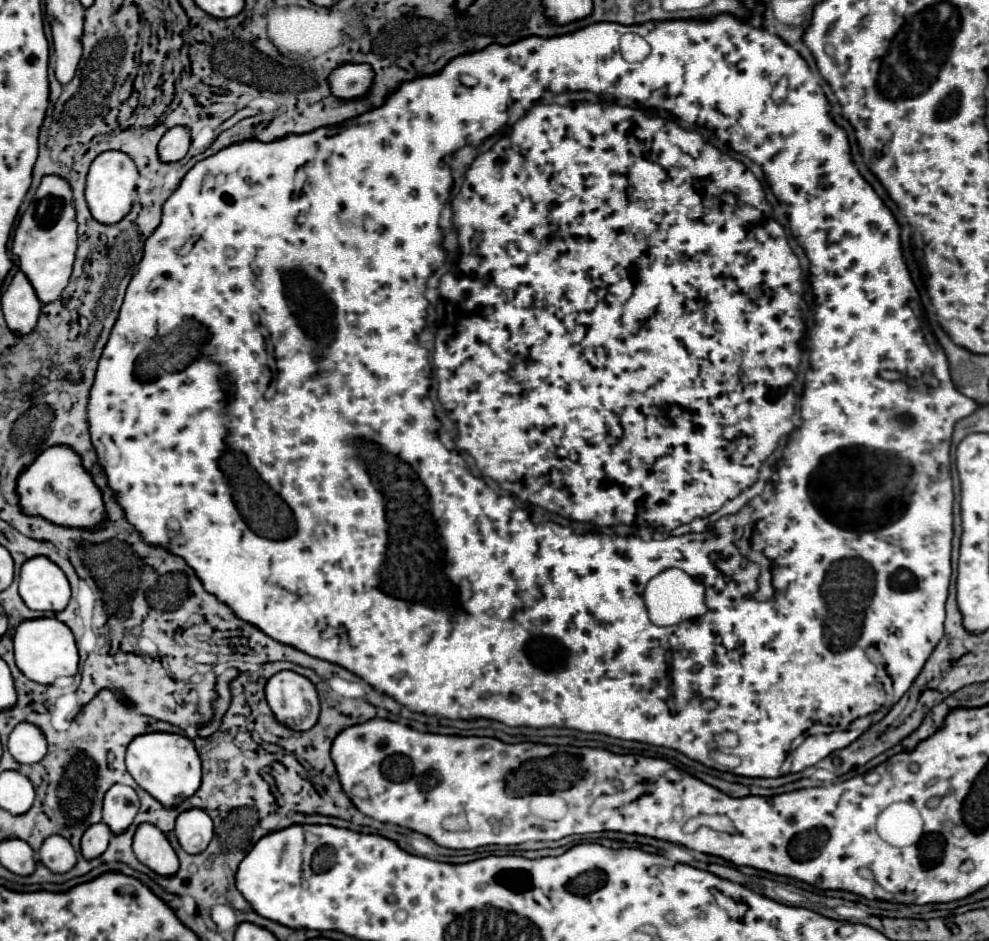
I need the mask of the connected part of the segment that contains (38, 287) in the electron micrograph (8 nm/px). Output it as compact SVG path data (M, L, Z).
M45 176L27 212L21 216L15 228L11 252L19 256L19 268L31 282L41 304L49 304L59 298L73 270L77 252L77 222L71 200L71 188L63 178Z

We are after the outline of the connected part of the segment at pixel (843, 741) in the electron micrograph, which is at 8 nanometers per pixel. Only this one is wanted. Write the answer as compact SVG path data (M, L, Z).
M839 730L831 734L817 734L817 736L807 736L801 746L793 750L793 760L791 760L791 772L801 772L819 760L827 758L833 750L841 750L855 742L863 730Z

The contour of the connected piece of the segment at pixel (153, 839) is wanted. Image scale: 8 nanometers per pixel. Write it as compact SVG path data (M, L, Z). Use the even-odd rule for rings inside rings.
M141 824L133 838L133 852L137 860L149 866L159 876L173 876L179 870L179 860L169 840L157 826Z

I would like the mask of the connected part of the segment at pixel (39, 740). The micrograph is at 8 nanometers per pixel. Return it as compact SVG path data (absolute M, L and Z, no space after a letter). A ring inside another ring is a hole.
M21 722L11 732L7 748L19 764L35 764L45 756L47 742L37 726L29 722Z

